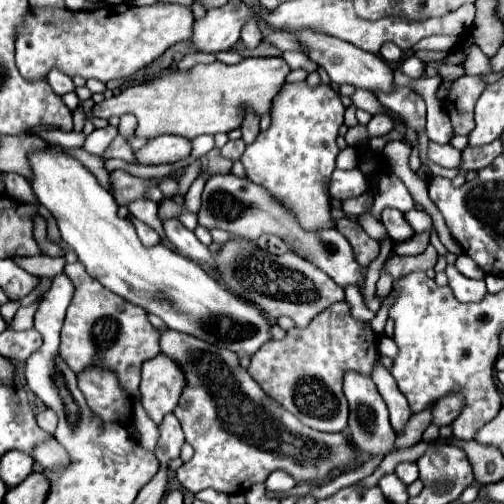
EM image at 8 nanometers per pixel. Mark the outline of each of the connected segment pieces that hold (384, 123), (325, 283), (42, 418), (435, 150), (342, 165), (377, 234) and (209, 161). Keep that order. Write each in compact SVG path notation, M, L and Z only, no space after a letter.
M378 113L372 117L372 121L366 127L368 127L370 137L382 137L382 135L388 135L392 131L392 119L384 113Z
M232 239L220 253L216 253L216 265L224 285L240 299L254 301L270 319L288 315L298 327L306 327L318 313L328 309L332 303L344 301L344 289L336 285L324 271L308 263L300 255L288 251L286 255L270 255L256 247L252 241Z
M44 409L42 413L36 415L36 423L40 425L40 429L44 429L48 433L54 433L56 423L58 423L58 417L56 417L56 413L52 409Z
M428 143L428 161L442 165L442 167L458 167L460 165L460 151L454 149L452 145L438 145L438 143Z
M347 147L340 151L336 158L336 168L349 170L358 166L358 155L356 149Z
M366 211L366 213L360 215L360 225L364 227L364 231L366 231L372 239L376 239L376 241L388 239L388 231L384 229L382 223L378 223L378 221L370 215L370 211Z
M214 147L208 155L200 157L200 161L202 161L202 173L204 173L204 175L228 173L228 171L230 171L230 167L232 167L232 161L224 159L216 147Z

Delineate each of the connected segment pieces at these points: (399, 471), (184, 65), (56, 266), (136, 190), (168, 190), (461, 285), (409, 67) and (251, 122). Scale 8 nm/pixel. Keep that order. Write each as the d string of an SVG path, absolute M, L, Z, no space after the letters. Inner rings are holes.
M400 463L396 467L396 475L400 477L400 481L404 481L406 485L410 485L412 481L418 479L418 465L416 463Z
M190 53L182 57L182 61L178 63L178 69L192 69L198 63L209 64L216 61L214 54Z
M38 255L38 257L16 257L14 263L18 267L22 267L24 271L36 275L36 277L48 277L48 279L54 279L62 273L66 261L64 257L60 259L52 259L48 255Z
M122 169L112 171L110 181L112 181L110 189L112 189L114 201L118 205L128 205L130 201L144 197L144 191L146 191L148 185L158 185L158 179L152 179L152 181L140 179L140 177L134 177L134 175L130 175L128 171L122 171Z
M168 176L160 181L158 187L164 195L176 196L178 191L178 181Z
M448 265L446 267L446 275L448 275L448 285L452 287L454 291L454 297L462 303L468 303L468 301L480 301L484 299L486 295L486 283L480 279L468 279L464 277L455 266Z
M410 55L410 57L404 59L402 65L400 65L400 69L402 69L406 75L410 75L410 77L422 77L422 75L424 75L424 67L426 67L426 63L420 61L416 55Z
M246 115L244 123L242 123L242 127L240 127L240 129L242 129L242 141L244 141L246 145L254 143L254 139L258 137L258 133L260 133L258 123L260 123L260 119L258 119L256 115Z

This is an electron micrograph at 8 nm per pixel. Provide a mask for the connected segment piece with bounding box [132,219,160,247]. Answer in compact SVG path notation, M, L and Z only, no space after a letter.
M132 219L132 223L134 223L136 231L138 231L140 241L142 241L146 247L154 247L154 245L160 243L160 237L158 237L158 233L156 233L152 227L148 227L146 223L142 223L142 221L138 221L138 219Z

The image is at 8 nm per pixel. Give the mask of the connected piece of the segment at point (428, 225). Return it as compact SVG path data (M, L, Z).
M412 209L406 213L406 219L410 219L410 225L416 233L430 233L432 231L432 217L426 213L426 211L418 211L418 209Z

